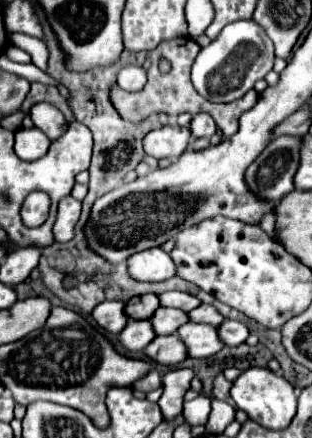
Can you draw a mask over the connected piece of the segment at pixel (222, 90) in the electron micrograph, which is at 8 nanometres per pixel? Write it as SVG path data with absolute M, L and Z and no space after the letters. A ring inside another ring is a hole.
M241 19L229 23L211 45L199 51L191 69L191 81L197 93L205 99L213 103L229 103L251 91L253 85L273 69L273 61L273 43L269 41L261 25L257 25L253 19Z

